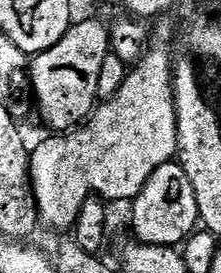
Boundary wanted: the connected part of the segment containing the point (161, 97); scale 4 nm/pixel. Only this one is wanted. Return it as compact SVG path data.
M161 26L155 30L156 41L146 49L145 55L126 73L123 84L115 96L104 99L94 109L91 117L84 124L76 127L64 136L49 136L46 142L32 147L29 155L29 184L31 198L40 221L45 222L57 232L65 232L73 228L77 222L80 209L85 199L100 196L113 202L125 202L140 196L141 189L151 180L152 173L161 165L174 161L177 152L177 109L173 103L173 63L174 55L170 41L171 30Z

